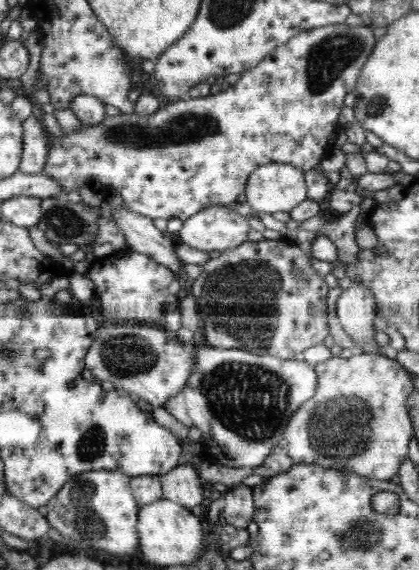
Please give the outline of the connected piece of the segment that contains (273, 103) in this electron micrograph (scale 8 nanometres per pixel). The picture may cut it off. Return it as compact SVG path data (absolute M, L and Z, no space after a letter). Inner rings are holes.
M344 22L337 24L327 24L319 28L312 28L311 30L300 32L297 36L293 36L281 44L266 56L255 68L249 69L247 72L241 73L239 80L224 91L219 91L214 95L207 95L203 97L189 97L185 100L178 100L172 103L166 103L155 111L153 114L141 116L135 112L122 112L116 116L105 115L103 120L96 125L84 125L82 129L75 132L63 132L61 138L55 138L52 145L48 147L45 166L42 173L53 180L58 180L59 186L62 188L63 195L69 195L73 190L81 190L83 184L91 180L99 180L102 184L102 196L108 198L109 192L107 190L116 190L123 199L123 207L134 211L135 213L147 218L163 220L178 219L185 221L187 218L194 216L197 212L201 212L208 207L215 207L216 205L227 205L233 207L237 202L240 194L246 190L246 184L249 175L259 166L263 164L271 164L273 162L281 162L292 164L302 171L315 169L319 166L319 162L323 158L327 158L329 150L333 150L333 142L331 142L331 134L337 130L337 120L341 114L341 108L344 106L345 95L353 92L356 88L357 79L361 74L364 64L367 62L369 55L373 52L373 47L377 42L377 38L373 36L371 25L357 25L349 26Z

